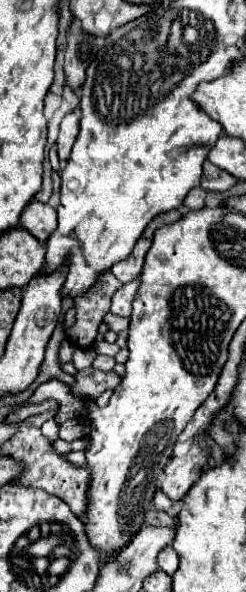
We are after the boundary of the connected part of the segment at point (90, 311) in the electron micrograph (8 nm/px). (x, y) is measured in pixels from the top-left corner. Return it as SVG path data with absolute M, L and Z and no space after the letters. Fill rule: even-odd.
M107 269L97 277L97 283L89 287L89 291L75 297L77 321L73 327L67 329L67 337L73 345L81 349L89 349L95 343L97 327L103 321L105 313L109 311L111 297L119 287L121 281L115 279L113 273Z

